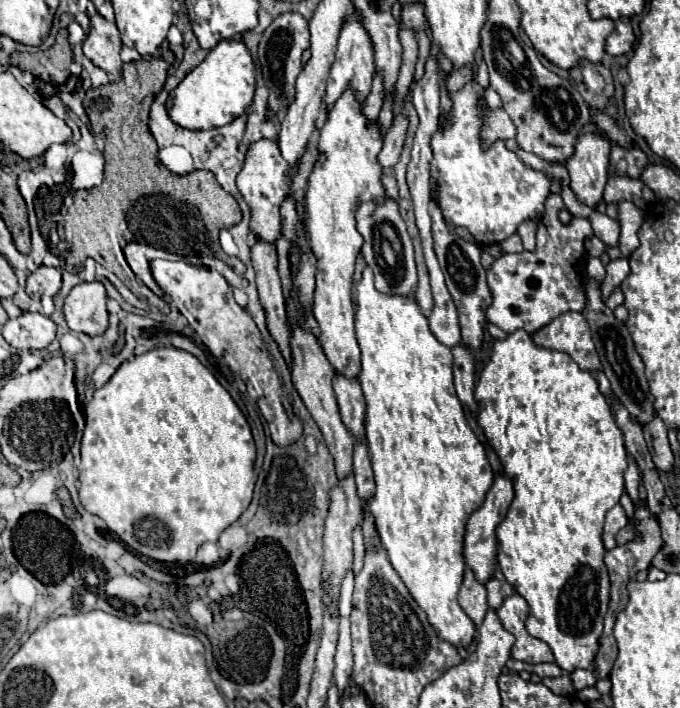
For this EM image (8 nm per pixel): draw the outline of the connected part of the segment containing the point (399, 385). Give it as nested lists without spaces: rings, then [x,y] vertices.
[[[365,266],[363,278],[357,282],[355,298],[355,338],[361,348],[363,364],[359,384],[367,400],[367,446],[377,484],[369,508],[375,516],[377,532],[389,562],[415,602],[427,612],[429,622],[439,632],[441,640],[447,640],[457,648],[467,646],[475,636],[475,624],[457,604],[457,592],[465,572],[463,536],[467,518],[483,504],[485,494],[493,484],[493,470],[485,448],[475,438],[465,420],[461,402],[457,400],[453,386],[453,354],[435,338],[417,300],[411,296],[377,292],[369,266]]]

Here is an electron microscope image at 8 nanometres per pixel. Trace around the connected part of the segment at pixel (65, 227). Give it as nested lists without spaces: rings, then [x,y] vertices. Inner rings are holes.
[[[141,59],[124,63],[118,81],[87,90],[83,106],[91,120],[91,130],[95,134],[101,132],[99,136],[105,142],[105,182],[97,188],[77,190],[73,204],[57,228],[63,230],[61,240],[67,248],[71,240],[73,246],[81,248],[77,256],[87,256],[81,271],[70,273],[76,273],[81,282],[105,279],[110,282],[100,275],[100,265],[104,262],[102,266],[112,271],[137,298],[144,300],[153,292],[135,278],[122,249],[133,236],[137,242],[147,242],[179,256],[215,256],[223,262],[231,262],[219,246],[219,230],[241,222],[241,210],[235,198],[213,180],[211,172],[193,170],[187,176],[177,176],[159,162],[157,144],[147,128],[147,118],[149,102],[163,89],[167,69],[165,66],[161,69],[160,63],[154,62]]]

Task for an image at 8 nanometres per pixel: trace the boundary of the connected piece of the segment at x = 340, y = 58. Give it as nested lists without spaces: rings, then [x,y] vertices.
[[[353,12],[351,16],[347,16],[343,28],[341,28],[341,36],[339,36],[339,44],[337,44],[337,54],[335,54],[335,62],[327,80],[327,92],[325,92],[325,108],[331,110],[333,104],[339,100],[339,96],[345,90],[353,90],[357,102],[365,102],[369,92],[371,92],[371,80],[373,80],[373,44],[369,40],[369,34],[365,32],[365,28],[361,28],[361,18],[357,16],[357,12]]]

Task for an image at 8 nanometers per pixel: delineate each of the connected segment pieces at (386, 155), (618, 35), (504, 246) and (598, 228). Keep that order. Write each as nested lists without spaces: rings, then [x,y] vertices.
[[[399,114],[393,120],[393,124],[391,124],[391,128],[389,128],[385,140],[383,140],[383,148],[377,156],[377,160],[383,168],[397,164],[401,148],[403,148],[403,140],[405,140],[405,130],[407,130],[407,120],[405,120],[403,114]]]
[[[617,20],[615,22],[615,30],[611,32],[611,36],[607,38],[607,54],[611,56],[621,56],[625,52],[631,52],[633,50],[633,44],[635,44],[635,32],[633,32],[633,26],[629,22],[623,22],[623,20]]]
[[[515,233],[499,244],[504,253],[520,253],[524,250],[520,236]]]
[[[593,210],[593,214],[589,216],[591,224],[593,224],[593,234],[609,248],[609,246],[617,246],[619,244],[619,232],[621,226],[617,220],[609,218],[607,214],[601,214],[597,210]]]

